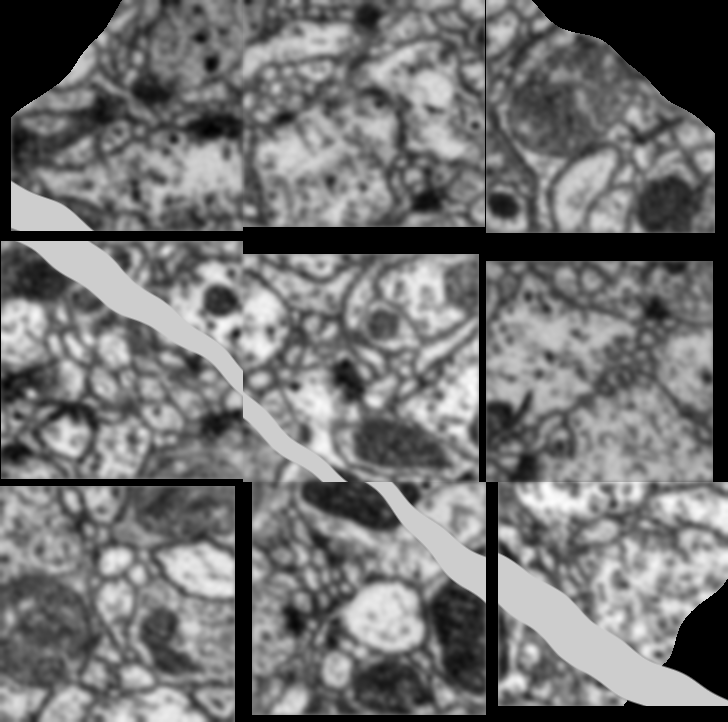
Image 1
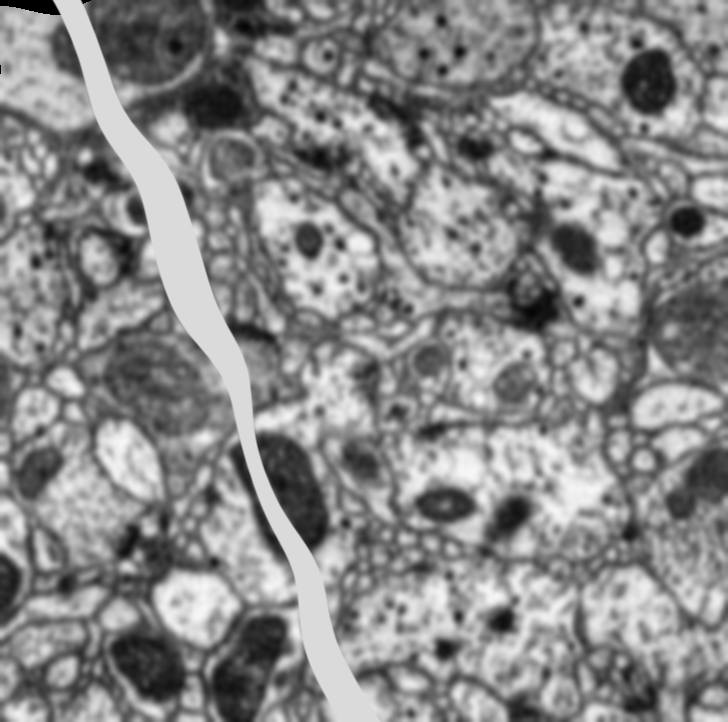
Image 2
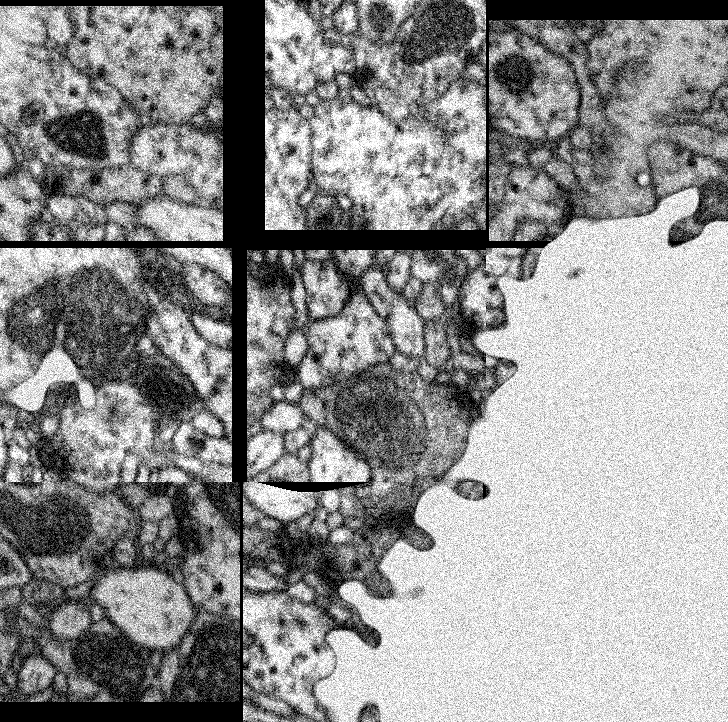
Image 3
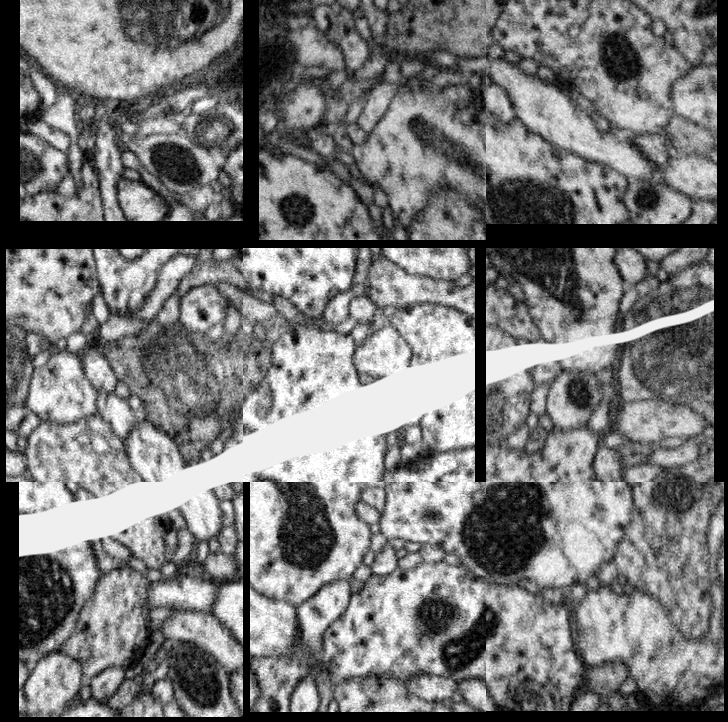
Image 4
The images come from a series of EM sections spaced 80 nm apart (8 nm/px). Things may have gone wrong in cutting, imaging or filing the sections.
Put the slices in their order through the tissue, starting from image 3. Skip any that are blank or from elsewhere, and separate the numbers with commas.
3, 1, 2, 4

